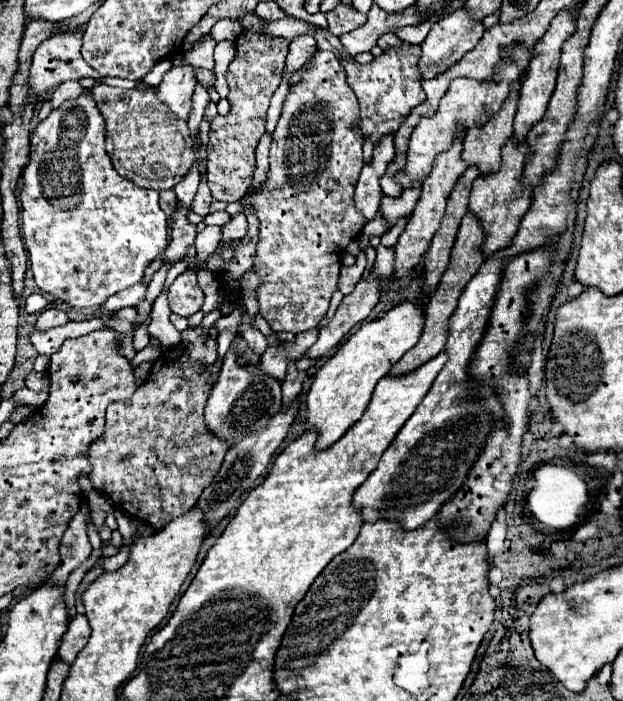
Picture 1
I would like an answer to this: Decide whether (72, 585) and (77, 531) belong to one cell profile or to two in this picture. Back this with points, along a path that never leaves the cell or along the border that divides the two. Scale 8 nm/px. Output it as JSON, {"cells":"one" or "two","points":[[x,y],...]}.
{"cells":"two","points":[[65,585],[70,573],[74,569],[82,565],[91,556],[91,553],[94,549]]}

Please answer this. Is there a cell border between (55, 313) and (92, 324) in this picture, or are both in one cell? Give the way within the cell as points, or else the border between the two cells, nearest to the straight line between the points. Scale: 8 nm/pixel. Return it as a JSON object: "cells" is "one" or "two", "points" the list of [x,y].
{"cells":"two","points":[[34,328],[45,330],[50,329],[51,327],[66,325],[69,322]]}

